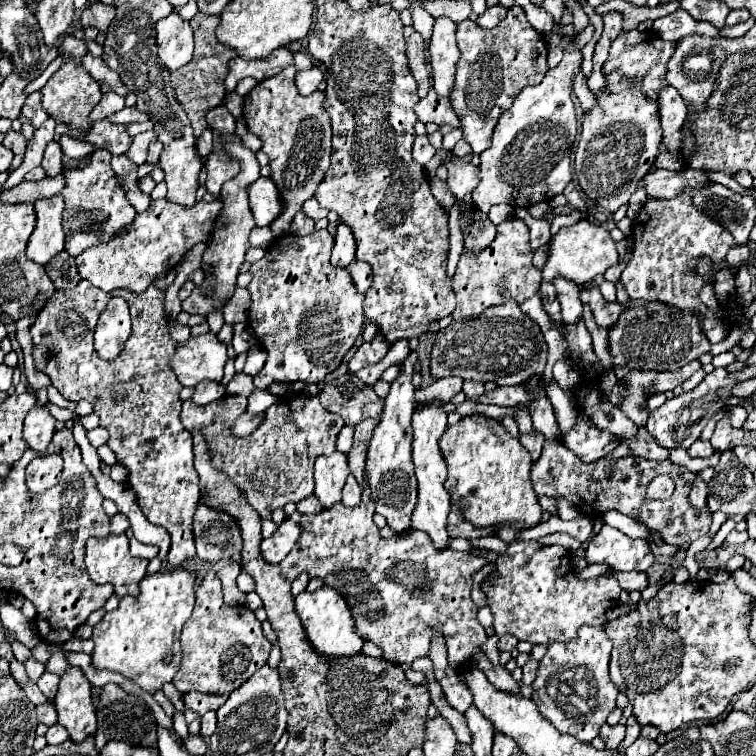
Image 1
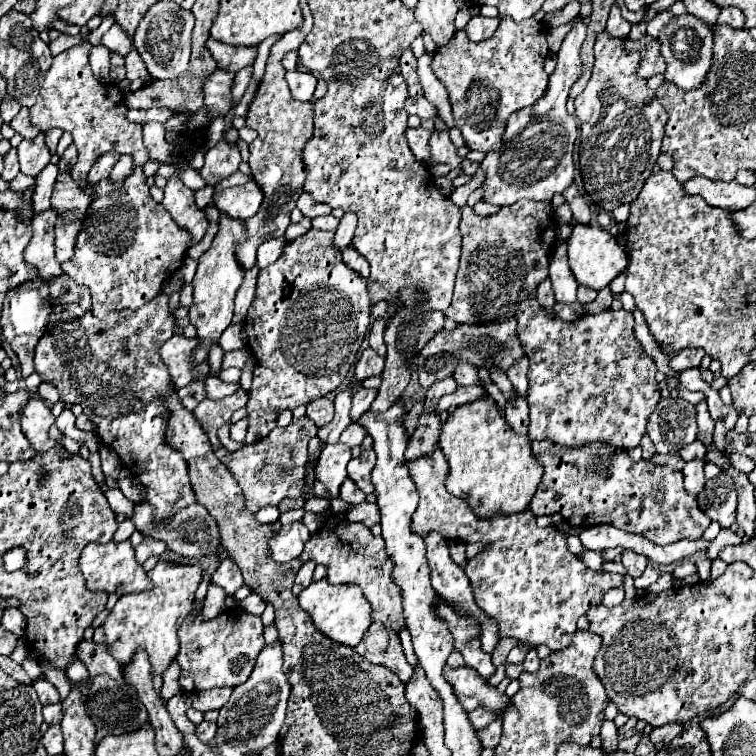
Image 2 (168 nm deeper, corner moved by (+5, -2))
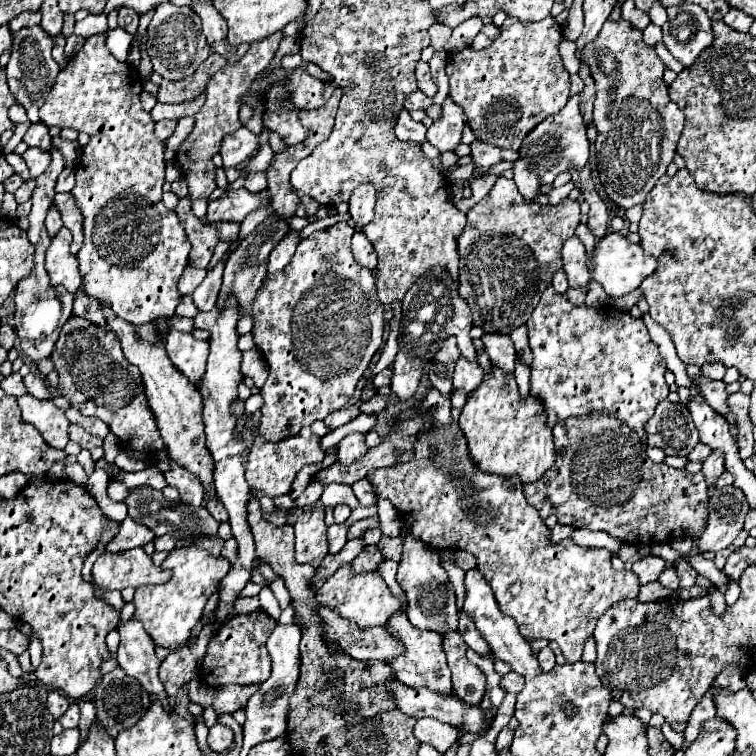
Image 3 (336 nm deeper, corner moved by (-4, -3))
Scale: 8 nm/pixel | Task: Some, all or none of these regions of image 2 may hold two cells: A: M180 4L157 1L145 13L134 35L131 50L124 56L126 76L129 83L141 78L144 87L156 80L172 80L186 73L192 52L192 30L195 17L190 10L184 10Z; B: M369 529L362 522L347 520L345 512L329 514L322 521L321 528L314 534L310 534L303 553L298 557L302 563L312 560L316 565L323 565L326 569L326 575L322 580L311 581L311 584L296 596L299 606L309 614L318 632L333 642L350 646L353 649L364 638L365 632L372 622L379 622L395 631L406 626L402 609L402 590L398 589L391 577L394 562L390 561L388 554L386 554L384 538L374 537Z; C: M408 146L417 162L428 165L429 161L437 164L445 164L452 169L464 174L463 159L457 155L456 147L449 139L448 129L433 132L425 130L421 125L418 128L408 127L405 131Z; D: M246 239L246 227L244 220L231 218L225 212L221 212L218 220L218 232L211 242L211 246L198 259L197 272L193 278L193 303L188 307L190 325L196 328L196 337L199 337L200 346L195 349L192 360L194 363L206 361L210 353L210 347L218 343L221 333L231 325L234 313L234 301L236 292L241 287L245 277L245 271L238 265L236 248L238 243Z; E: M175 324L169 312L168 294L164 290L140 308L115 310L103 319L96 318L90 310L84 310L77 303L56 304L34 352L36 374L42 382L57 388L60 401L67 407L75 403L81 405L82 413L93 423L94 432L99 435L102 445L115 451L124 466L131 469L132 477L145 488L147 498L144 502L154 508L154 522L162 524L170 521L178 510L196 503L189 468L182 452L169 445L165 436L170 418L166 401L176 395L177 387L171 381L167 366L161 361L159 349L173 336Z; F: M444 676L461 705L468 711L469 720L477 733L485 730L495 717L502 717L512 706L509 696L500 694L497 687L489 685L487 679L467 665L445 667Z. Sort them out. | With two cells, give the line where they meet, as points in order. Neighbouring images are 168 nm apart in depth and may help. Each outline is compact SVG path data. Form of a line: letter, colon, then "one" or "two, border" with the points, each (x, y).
A: two, border (133, 43), (148, 73), (154, 78)
B: two, border (324, 578), (333, 584), (354, 583), (361, 590), (370, 605), (370, 619), (372, 621)
C: two, border (432, 132), (428, 140), (430, 160)
D: one
E: one
F: two, border (468, 712), (481, 705), (489, 709), (496, 716)

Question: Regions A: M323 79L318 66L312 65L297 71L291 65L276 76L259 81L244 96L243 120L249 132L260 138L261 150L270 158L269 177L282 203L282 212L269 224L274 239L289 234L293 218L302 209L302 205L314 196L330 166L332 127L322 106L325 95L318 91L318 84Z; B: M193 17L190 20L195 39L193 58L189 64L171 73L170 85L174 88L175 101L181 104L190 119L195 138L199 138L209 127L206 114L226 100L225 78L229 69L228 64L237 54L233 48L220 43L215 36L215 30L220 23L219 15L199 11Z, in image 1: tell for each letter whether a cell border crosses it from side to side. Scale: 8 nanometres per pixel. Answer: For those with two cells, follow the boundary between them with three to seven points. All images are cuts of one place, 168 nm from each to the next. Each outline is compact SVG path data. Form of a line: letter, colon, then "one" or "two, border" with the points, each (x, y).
A: two, border (297, 71), (294, 74), (294, 87), (297, 92), (300, 95), (308, 95), (317, 91)
B: one

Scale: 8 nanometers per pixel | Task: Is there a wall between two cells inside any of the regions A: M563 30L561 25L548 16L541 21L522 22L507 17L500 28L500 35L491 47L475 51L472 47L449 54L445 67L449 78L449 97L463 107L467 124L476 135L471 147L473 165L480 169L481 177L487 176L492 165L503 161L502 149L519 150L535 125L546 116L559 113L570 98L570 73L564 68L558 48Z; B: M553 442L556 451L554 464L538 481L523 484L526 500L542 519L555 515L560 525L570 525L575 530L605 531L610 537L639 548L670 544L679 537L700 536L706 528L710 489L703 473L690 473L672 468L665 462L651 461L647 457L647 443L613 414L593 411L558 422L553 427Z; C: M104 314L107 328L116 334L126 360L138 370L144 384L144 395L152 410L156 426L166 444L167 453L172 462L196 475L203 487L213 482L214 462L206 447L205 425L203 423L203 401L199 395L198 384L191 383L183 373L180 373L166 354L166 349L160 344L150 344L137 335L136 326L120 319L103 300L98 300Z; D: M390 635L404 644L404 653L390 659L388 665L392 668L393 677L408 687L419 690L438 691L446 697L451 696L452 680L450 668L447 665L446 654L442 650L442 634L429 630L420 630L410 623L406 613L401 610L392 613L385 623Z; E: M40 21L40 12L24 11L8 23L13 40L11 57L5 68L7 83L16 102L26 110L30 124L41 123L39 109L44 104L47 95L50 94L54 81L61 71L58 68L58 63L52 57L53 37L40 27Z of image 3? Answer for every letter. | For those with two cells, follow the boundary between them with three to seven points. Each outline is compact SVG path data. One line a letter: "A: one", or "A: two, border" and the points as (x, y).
A: two, border (476, 140), (479, 139), (494, 144), (501, 149)
B: one
C: one
D: one
E: two, border (38, 25), (22, 27), (14, 36)

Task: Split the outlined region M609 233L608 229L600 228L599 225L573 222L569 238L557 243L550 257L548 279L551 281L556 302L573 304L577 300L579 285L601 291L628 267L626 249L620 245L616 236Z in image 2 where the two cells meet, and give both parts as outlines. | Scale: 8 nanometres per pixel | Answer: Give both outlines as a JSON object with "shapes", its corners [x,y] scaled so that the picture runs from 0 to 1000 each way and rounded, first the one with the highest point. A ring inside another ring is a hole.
{"shapes":[[[[758,294],[757,306],[749,317],[750,341],[753,354],[766,377],[795,385],[831,353],[832,343],[828,329],[820,324],[815,312],[806,308],[804,303],[794,302],[792,298]]],[[[742,319],[733,327],[725,358],[735,399],[758,402],[763,397],[766,376],[753,354],[749,319]]]]}

